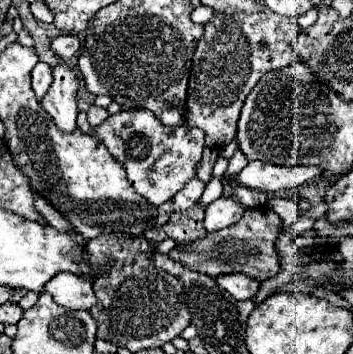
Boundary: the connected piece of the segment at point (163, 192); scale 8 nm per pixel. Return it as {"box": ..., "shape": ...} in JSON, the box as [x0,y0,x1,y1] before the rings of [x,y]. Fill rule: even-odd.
{"box":[77,110,205,206],"shape":[[[123,110],[113,114],[101,128],[89,128],[87,114],[79,112],[77,126],[83,132],[93,132],[111,152],[111,156],[121,162],[127,170],[127,178],[135,192],[147,198],[151,204],[159,206],[173,200],[173,196],[195,178],[195,168],[203,154],[205,132],[189,126],[165,126],[149,110]]]}

